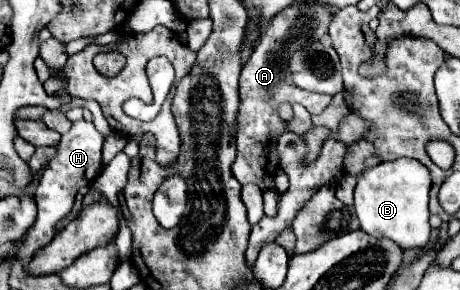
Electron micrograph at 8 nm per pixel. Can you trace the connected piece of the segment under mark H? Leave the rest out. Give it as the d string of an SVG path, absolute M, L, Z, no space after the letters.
M86 120L74 122L72 128L62 136L62 140L58 144L58 152L44 168L42 178L36 188L34 200L38 206L38 218L36 218L34 226L28 230L24 244L20 244L20 258L24 260L24 264L26 264L26 260L30 260L34 256L36 250L44 248L54 238L56 224L72 210L76 192L82 186L90 186L92 180L98 176L100 160L102 160L102 144L104 144L102 134L98 134L94 124L86 122Z

